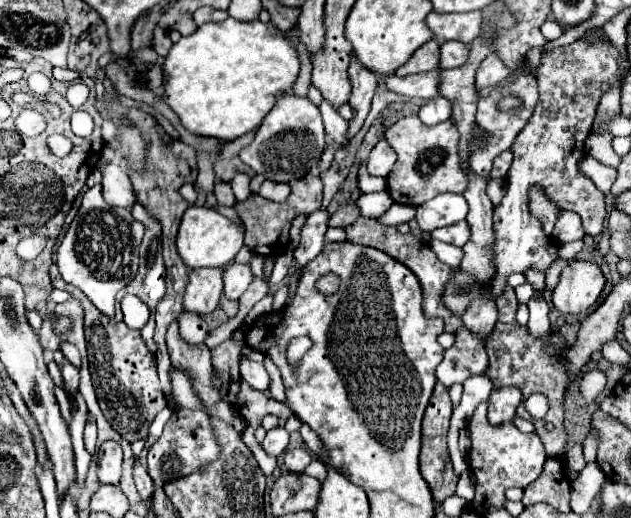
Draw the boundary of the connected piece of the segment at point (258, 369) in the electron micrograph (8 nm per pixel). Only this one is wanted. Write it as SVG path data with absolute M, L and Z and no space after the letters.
M242 358L240 374L242 374L242 380L246 380L252 388L256 388L260 392L268 392L270 376L268 376L268 372L264 370L264 366L260 362L252 362L248 358Z

